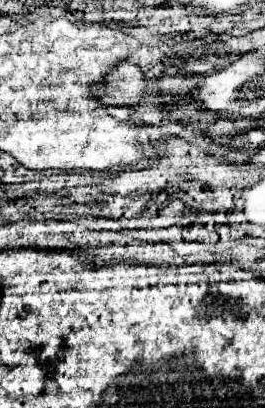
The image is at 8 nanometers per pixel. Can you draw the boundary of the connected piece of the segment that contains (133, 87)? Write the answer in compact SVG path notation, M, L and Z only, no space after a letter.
M124 61L114 73L108 75L106 91L100 91L106 105L136 107L146 99L146 77L138 65Z

